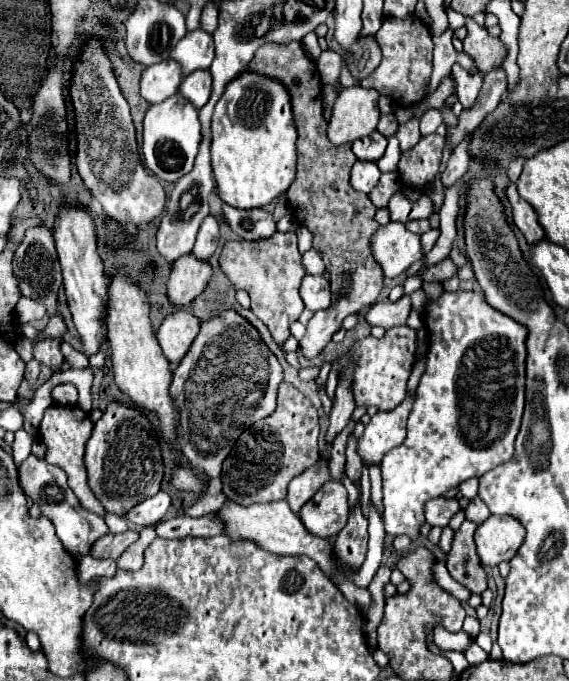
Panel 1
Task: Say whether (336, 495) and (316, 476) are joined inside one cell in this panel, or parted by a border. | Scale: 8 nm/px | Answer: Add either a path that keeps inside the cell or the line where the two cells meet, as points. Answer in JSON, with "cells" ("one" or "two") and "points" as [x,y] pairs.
{"cells":"two","points":[[297,513],[309,499],[313,498],[313,495],[323,483],[331,480]]}

